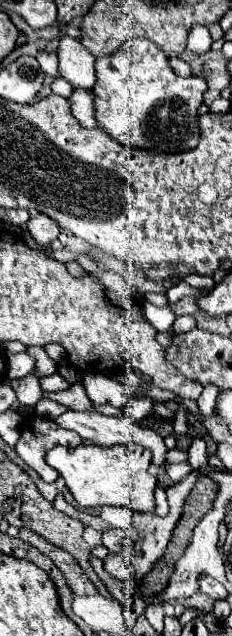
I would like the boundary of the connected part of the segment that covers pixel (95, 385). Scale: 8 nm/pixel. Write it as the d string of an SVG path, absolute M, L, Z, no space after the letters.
M85 375L83 377L83 385L85 391L89 395L89 399L97 405L111 405L111 407L125 407L127 401L133 397L133 389L127 387L125 383L107 379L103 375Z

